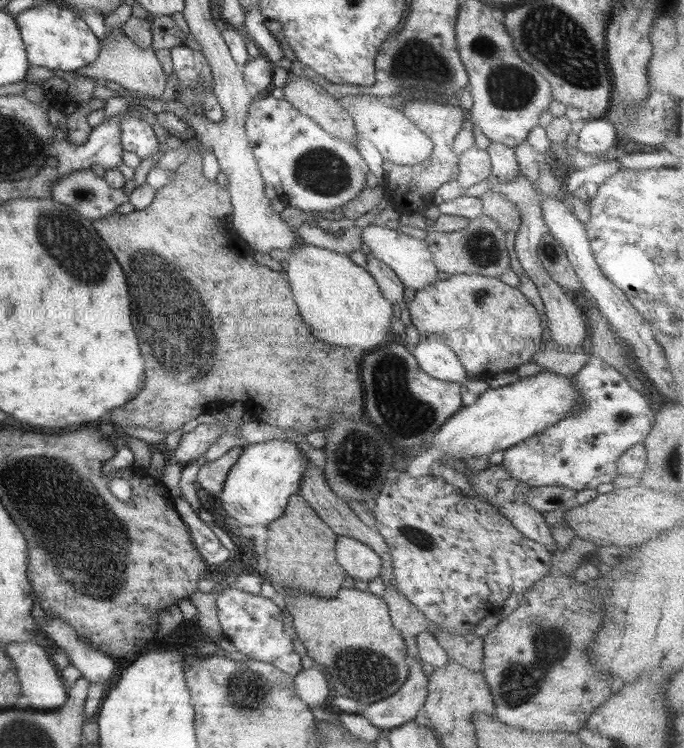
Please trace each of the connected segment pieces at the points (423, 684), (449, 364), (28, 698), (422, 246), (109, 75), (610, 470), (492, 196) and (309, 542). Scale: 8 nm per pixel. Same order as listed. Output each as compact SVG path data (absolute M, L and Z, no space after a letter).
M408 659L409 673L404 685L396 693L364 706L360 711L380 730L388 732L414 721L426 702L429 678L418 661Z
M442 336L421 338L413 355L420 368L438 380L461 384L467 378L464 365Z
M9 642L5 644L3 650L13 660L20 682L21 697L16 702L18 704L16 708L56 712L64 706L68 698L67 686L49 654L49 649L31 642Z
M372 224L361 228L360 238L378 260L385 262L398 275L406 288L422 290L426 286L434 284L442 276L426 240L412 238L397 230Z
M116 29L111 34L107 33L106 41L101 45L99 56L84 69L76 70L72 73L72 78L78 76L88 76L90 78L104 78L104 80L119 84L126 89L126 92L133 92L148 99L161 100L164 94L167 76L164 74L161 63L155 54L155 49L151 46L142 50L136 46L124 33L123 30Z
M590 355L585 365L573 376L577 393L581 396L577 412L555 422L554 426L545 428L524 442L519 442L504 450L503 465L513 479L518 479L530 487L558 485L572 490L596 488L617 477L616 460L631 446L643 444L655 421L655 408L645 396L634 390L625 379L619 366L610 366L604 359Z
M491 189L480 196L483 215L494 219L500 227L501 231L513 232L521 225L521 216L518 207L514 203L508 201L504 194L498 194Z
M299 492L288 499L282 516L267 525L267 532L266 552L263 557L268 564L262 577L264 580L276 584L278 592L286 588L306 591L322 598L338 596L339 590L345 586L347 574L336 559L337 535Z

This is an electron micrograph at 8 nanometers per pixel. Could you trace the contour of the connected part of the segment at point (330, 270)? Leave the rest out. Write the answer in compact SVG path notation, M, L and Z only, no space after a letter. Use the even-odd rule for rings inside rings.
M300 241L293 253L288 254L287 261L285 273L293 297L314 338L347 349L356 346L365 353L386 346L394 318L392 303L380 292L375 278L355 264L348 253L340 254Z

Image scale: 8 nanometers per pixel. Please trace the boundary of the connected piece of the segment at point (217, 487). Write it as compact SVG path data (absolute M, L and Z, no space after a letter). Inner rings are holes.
M237 446L230 450L230 452L227 452L222 458L218 458L215 461L208 461L201 466L196 483L202 493L211 492L218 496L219 492L222 492L225 478L241 455L242 449L243 447Z

